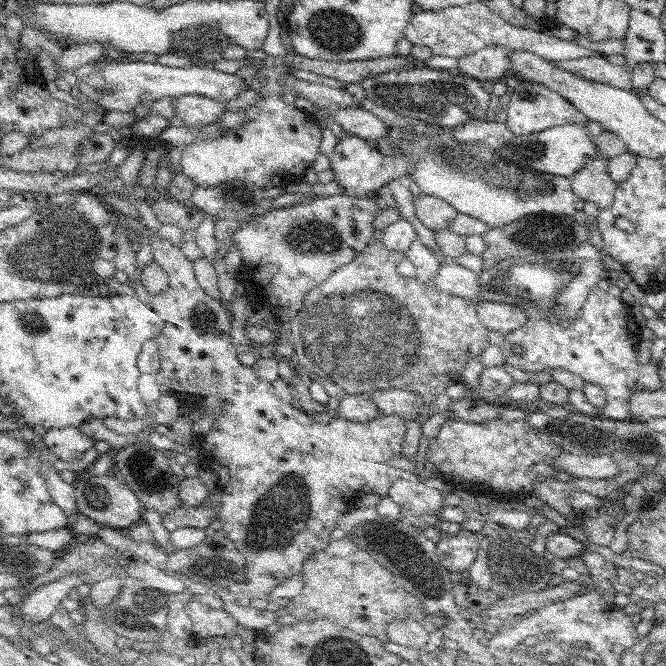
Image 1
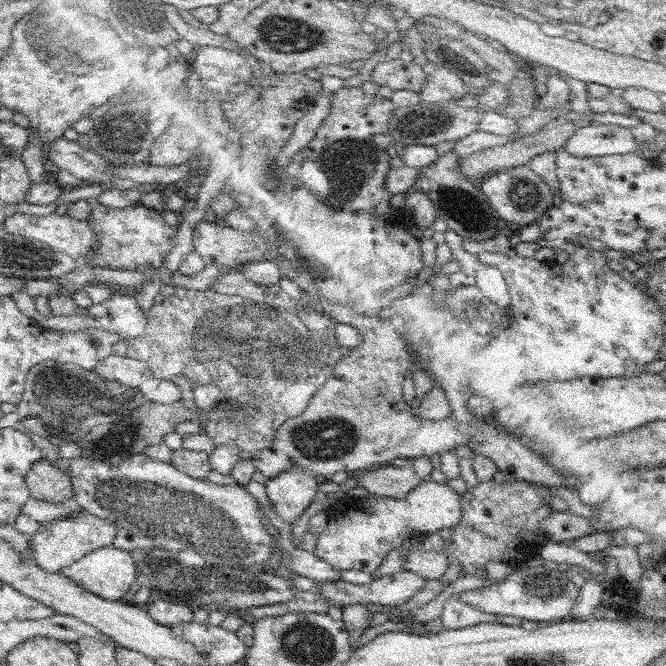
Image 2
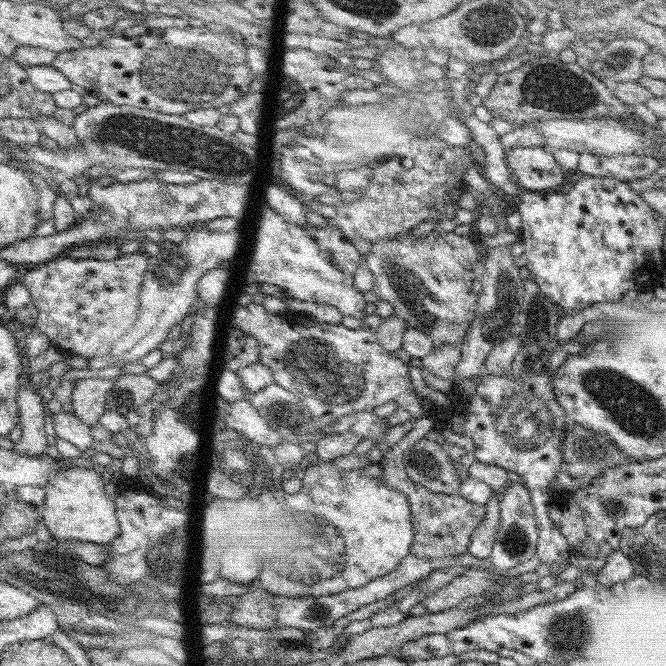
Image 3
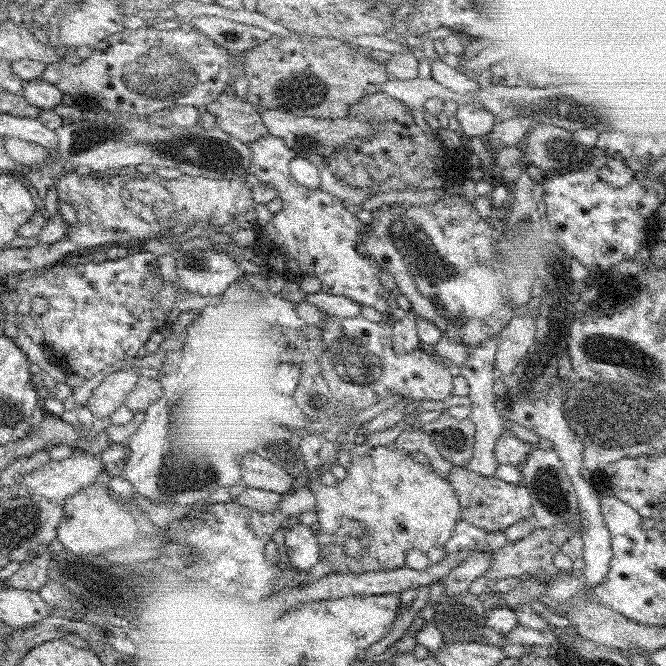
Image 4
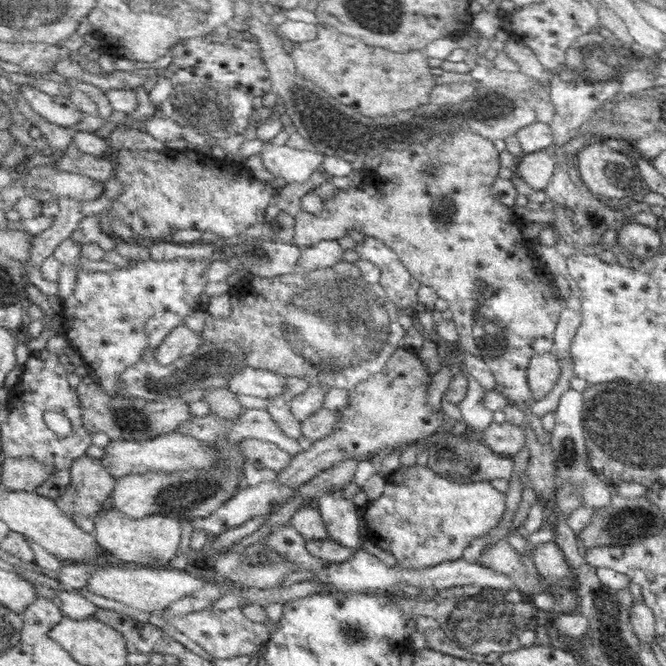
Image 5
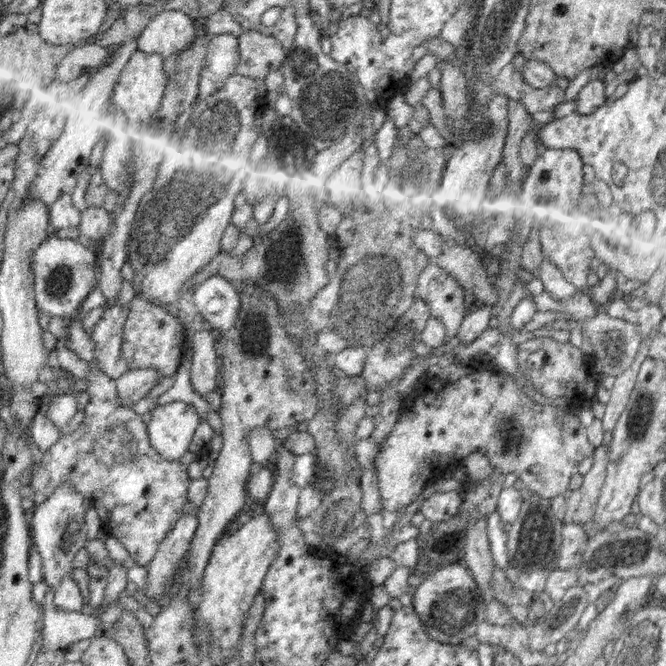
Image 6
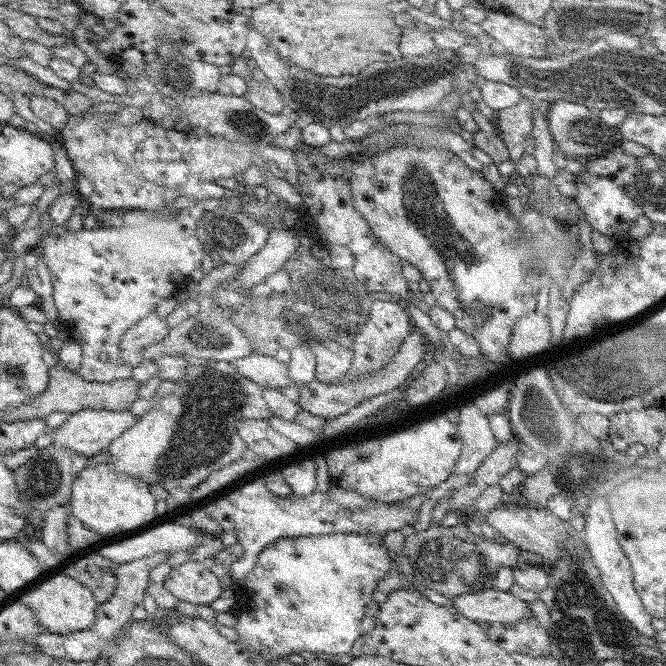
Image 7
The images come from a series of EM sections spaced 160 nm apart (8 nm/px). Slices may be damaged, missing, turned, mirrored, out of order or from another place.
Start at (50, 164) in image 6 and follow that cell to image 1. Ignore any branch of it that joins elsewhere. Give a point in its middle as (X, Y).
(618, 110)

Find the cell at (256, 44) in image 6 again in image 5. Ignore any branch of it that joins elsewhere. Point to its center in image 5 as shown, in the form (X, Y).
(93, 486)

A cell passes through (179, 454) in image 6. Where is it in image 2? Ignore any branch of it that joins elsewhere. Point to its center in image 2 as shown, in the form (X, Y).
(360, 532)

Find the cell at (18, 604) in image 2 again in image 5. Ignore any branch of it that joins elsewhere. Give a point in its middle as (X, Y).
(148, 589)

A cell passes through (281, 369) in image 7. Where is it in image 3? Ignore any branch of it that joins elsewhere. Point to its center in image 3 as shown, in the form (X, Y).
(244, 420)

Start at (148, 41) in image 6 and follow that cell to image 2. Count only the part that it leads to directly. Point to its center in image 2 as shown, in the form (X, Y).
(59, 544)

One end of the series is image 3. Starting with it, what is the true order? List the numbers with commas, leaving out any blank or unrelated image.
3, 4, 7, 5, 1, 2, 6

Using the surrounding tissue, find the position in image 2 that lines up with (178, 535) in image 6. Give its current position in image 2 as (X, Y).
(540, 476)

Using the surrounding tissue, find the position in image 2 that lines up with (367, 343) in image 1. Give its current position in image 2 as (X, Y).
(243, 346)

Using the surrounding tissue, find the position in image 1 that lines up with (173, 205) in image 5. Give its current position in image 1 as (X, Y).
(522, 449)

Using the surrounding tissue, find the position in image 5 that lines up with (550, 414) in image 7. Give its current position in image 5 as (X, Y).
(587, 481)

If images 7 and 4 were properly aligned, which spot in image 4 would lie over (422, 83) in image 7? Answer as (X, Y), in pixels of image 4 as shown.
(407, 119)

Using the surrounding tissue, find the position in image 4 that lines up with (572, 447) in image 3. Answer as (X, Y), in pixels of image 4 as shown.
(603, 417)

